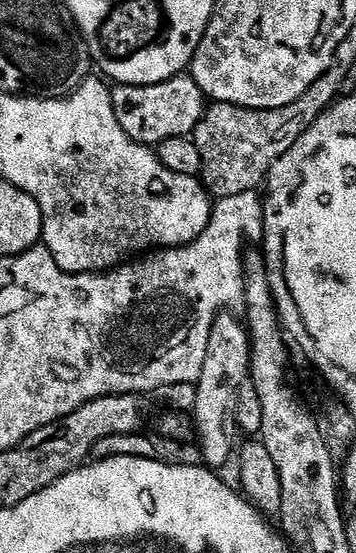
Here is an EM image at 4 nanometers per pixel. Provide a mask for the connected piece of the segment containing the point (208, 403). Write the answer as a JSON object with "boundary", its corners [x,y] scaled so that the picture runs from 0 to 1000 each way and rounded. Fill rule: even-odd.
{"boundary":[[[654,566],[610,571],[593,595],[581,624],[581,653],[570,653],[570,675],[553,684],[548,705],[553,723],[542,729],[539,756],[548,759],[548,787],[565,792],[565,823],[573,843],[590,848],[624,848],[660,823],[654,792],[671,787],[666,769],[666,734],[671,711],[683,696],[702,691],[699,655],[711,649],[711,633],[699,629],[699,600],[691,586]]]}

